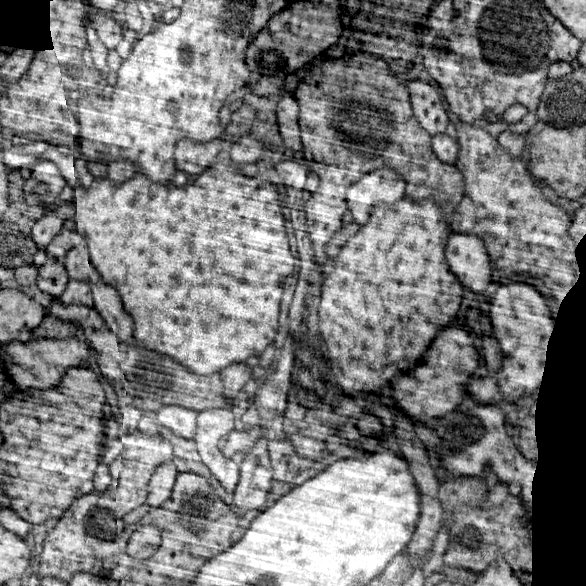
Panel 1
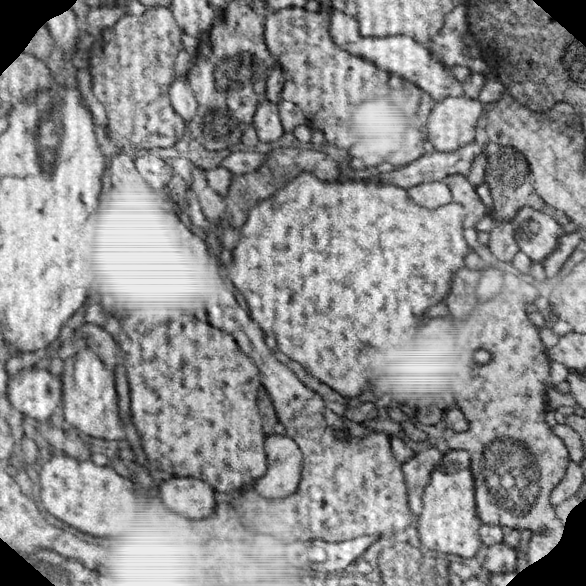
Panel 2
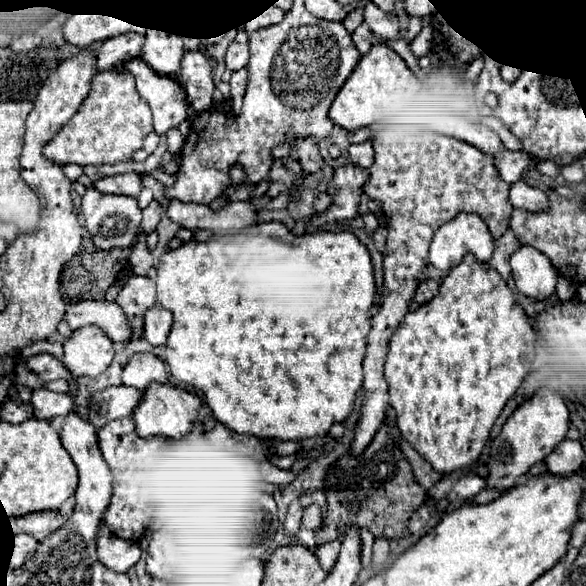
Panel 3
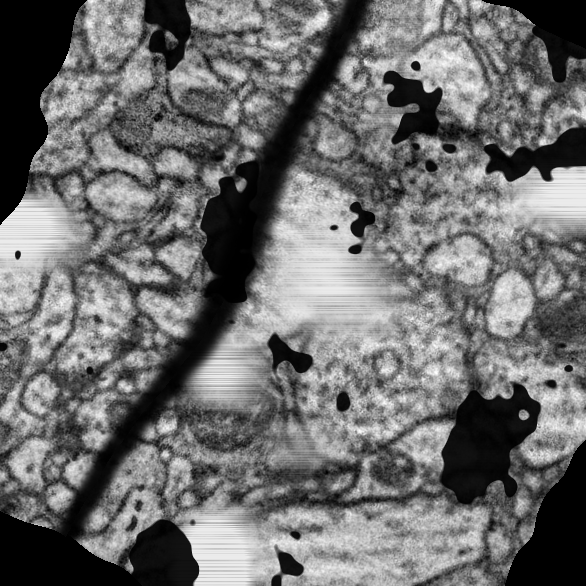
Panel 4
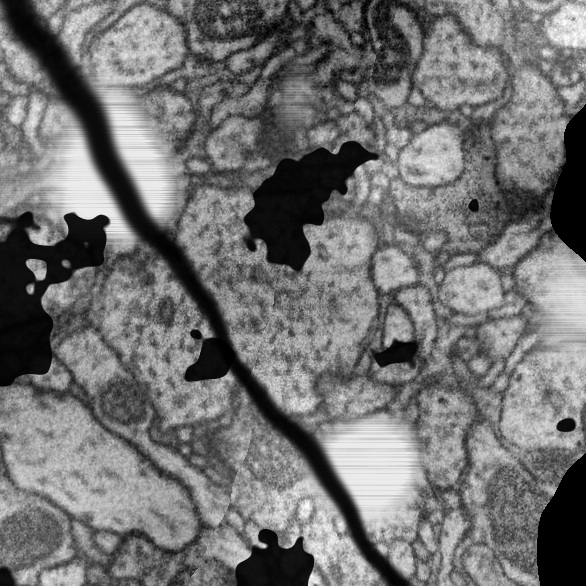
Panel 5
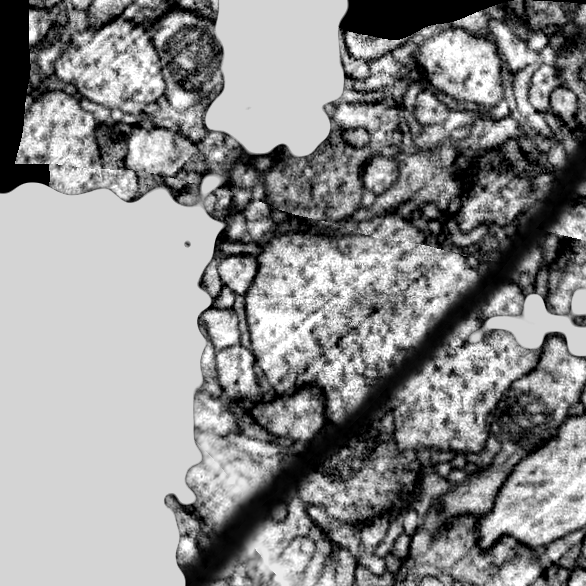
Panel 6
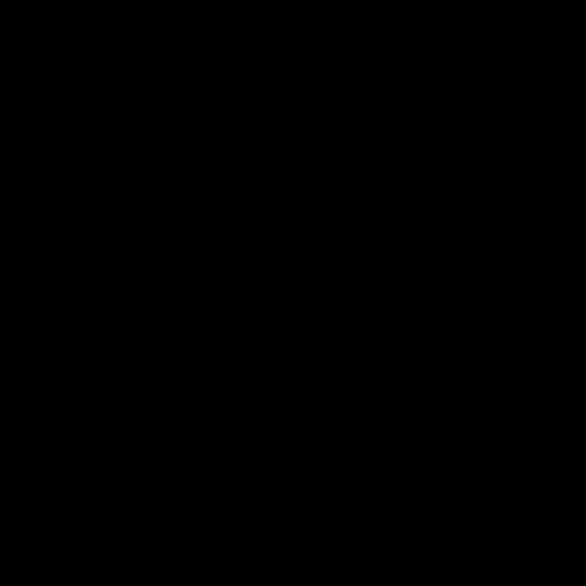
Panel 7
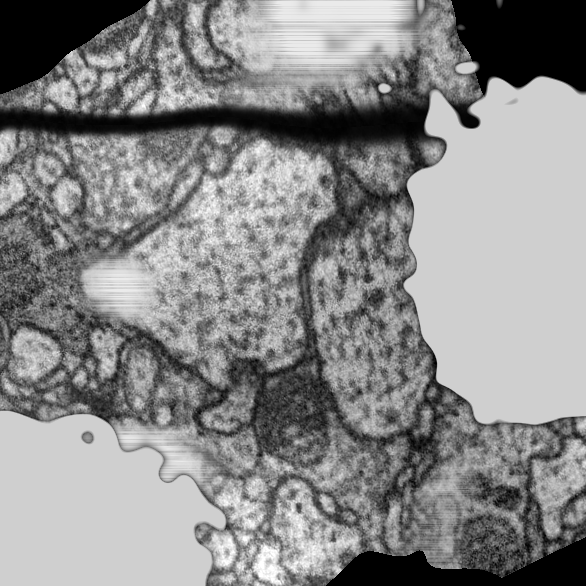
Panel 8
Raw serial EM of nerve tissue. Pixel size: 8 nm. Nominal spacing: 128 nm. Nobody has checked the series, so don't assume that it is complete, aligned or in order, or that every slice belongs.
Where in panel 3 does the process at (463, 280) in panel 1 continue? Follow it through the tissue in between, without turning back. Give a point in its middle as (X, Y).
(534, 275)

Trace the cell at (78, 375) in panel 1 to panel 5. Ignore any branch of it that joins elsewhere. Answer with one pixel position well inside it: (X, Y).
(445, 413)

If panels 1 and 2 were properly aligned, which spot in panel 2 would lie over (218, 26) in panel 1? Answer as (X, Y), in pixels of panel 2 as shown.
(513, 443)

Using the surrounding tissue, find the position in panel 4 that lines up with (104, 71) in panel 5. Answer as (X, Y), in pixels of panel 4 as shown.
(481, 112)

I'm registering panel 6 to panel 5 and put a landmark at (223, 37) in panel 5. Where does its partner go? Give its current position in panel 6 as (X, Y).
(368, 57)

